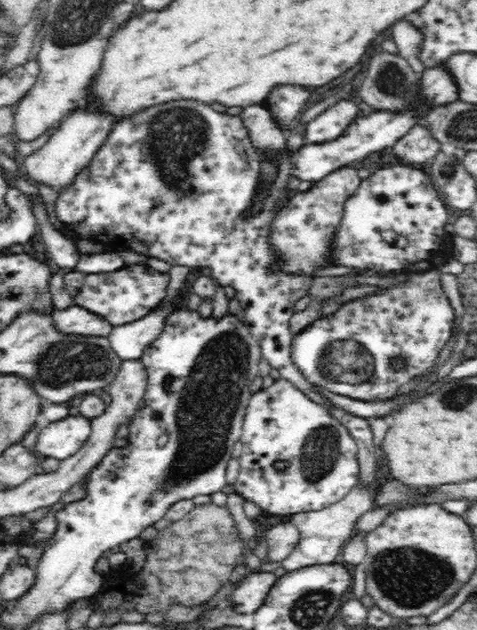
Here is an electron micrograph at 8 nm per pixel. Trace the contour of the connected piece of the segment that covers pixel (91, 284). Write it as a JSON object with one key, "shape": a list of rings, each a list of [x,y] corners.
{"shape":[[[125,265],[113,273],[86,275],[84,285],[73,298],[74,304],[106,319],[113,327],[136,322],[150,314],[166,297],[170,275],[158,273],[148,265]]]}

